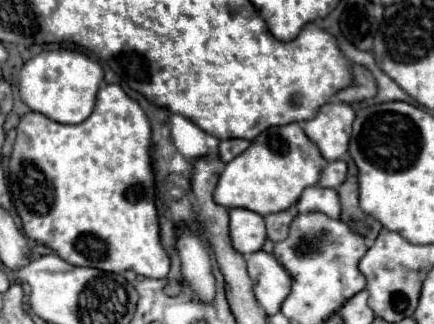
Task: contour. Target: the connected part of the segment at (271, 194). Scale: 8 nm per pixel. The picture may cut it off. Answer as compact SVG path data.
M298 123L270 127L260 133L244 153L226 163L214 189L214 201L228 209L242 207L260 215L284 211L294 207L306 187L318 185L324 165L326 159L320 149L306 137Z

